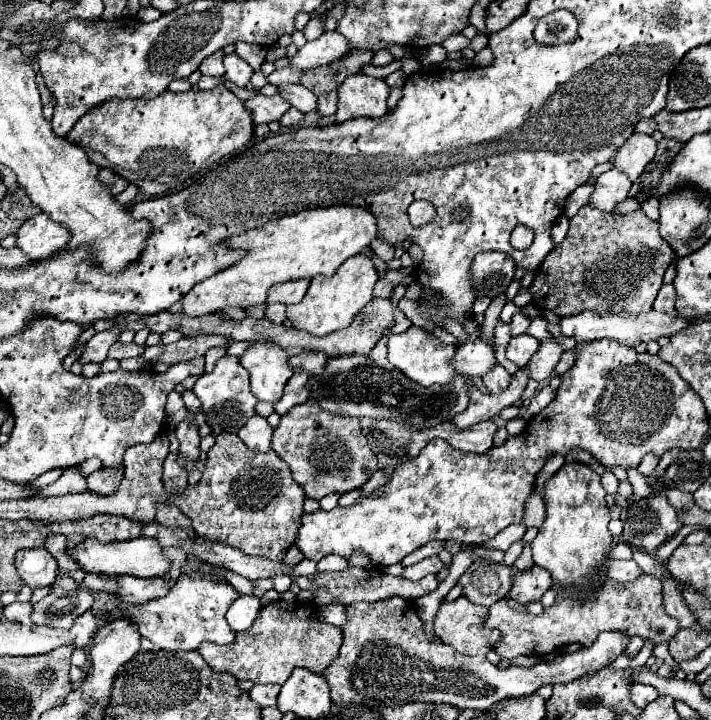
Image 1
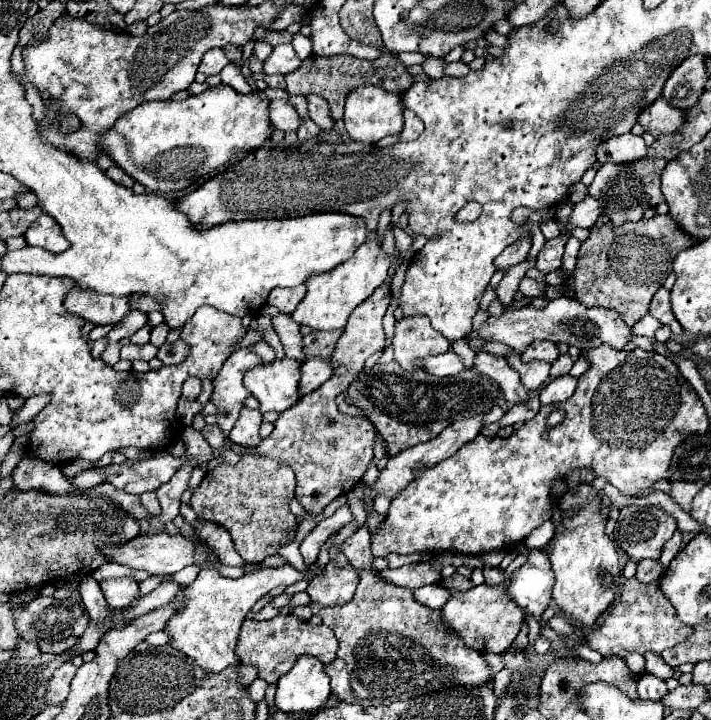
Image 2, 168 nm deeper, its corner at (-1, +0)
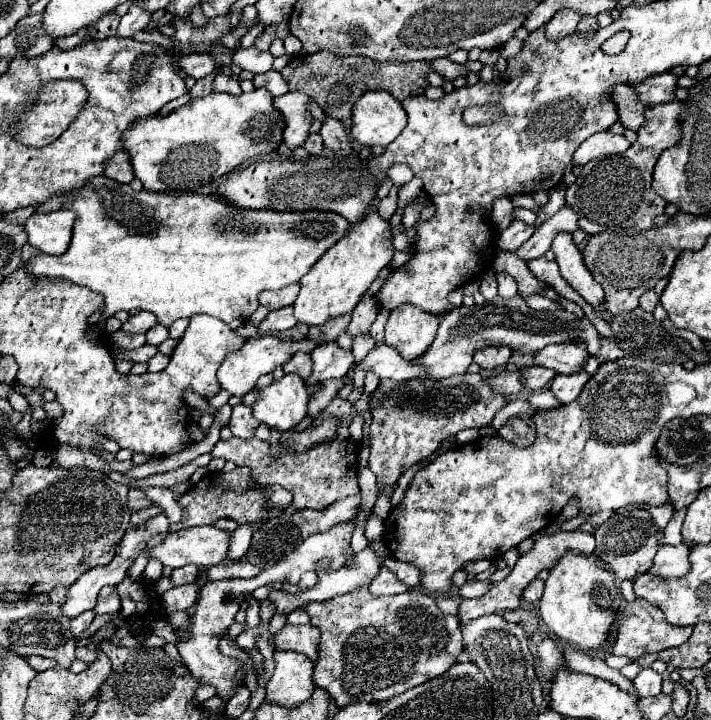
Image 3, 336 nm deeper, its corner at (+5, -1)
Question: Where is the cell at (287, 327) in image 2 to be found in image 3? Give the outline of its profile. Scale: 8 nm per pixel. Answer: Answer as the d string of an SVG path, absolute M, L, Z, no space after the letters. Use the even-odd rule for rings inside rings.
M304 352L294 354L292 360L284 364L284 372L286 372L286 374L298 374L298 376L306 382L306 380L310 378L310 372L312 372L310 354L304 354Z

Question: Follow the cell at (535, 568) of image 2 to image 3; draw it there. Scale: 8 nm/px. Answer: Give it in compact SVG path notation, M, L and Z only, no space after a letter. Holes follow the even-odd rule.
M532 580L532 582L528 584L528 588L524 590L524 600L528 600L528 602L538 602L540 596L542 596L542 592L544 592L544 582L542 582L542 580Z

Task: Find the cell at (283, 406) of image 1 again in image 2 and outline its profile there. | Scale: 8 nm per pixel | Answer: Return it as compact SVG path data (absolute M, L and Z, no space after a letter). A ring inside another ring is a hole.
M308 359L302 363L302 379L298 385L300 395L308 395L316 391L326 379L332 375L332 363L330 359Z

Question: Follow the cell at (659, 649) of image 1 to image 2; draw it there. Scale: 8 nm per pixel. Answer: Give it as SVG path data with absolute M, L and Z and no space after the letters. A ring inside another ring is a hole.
M644 653L646 659L646 671L660 677L660 679L668 679L674 675L674 669L658 655L658 653Z

